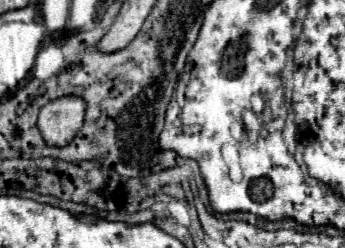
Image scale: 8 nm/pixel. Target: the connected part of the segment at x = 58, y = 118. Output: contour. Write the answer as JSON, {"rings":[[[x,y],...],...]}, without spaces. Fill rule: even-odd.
{"rings":[[[62,96],[40,110],[38,128],[48,146],[66,146],[82,128],[86,104],[80,96]]]}

